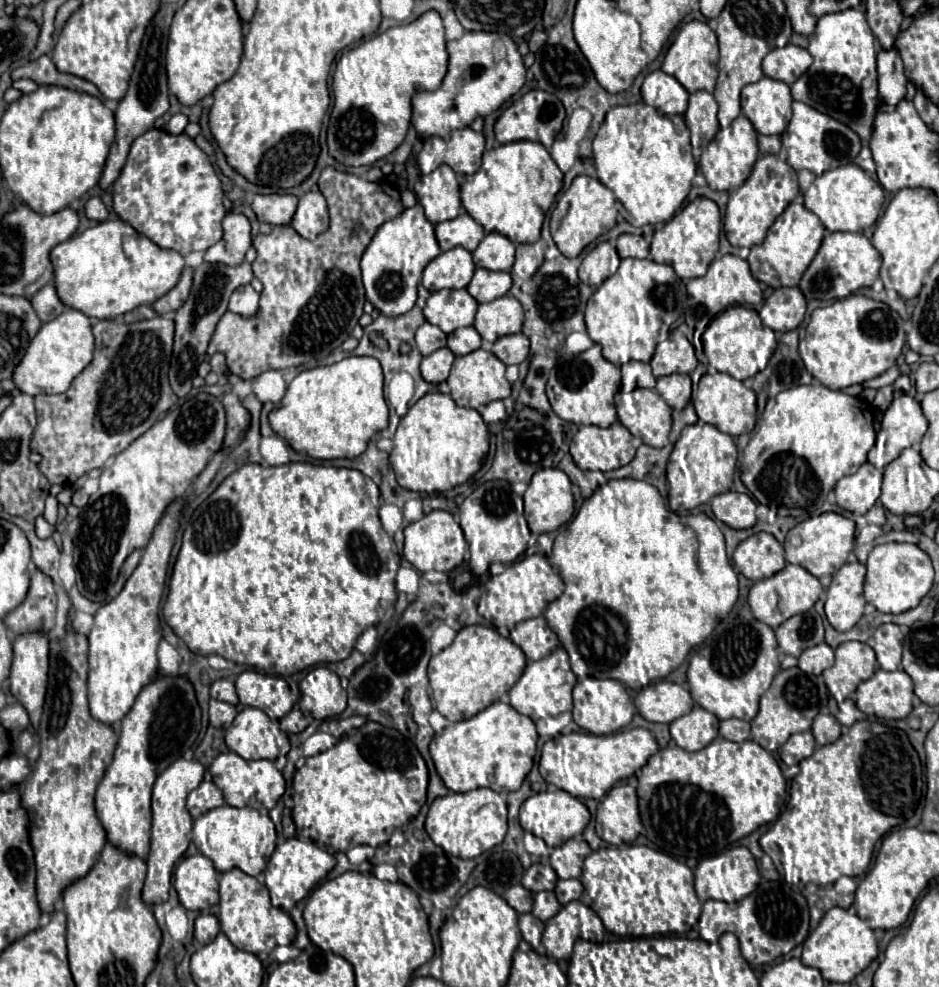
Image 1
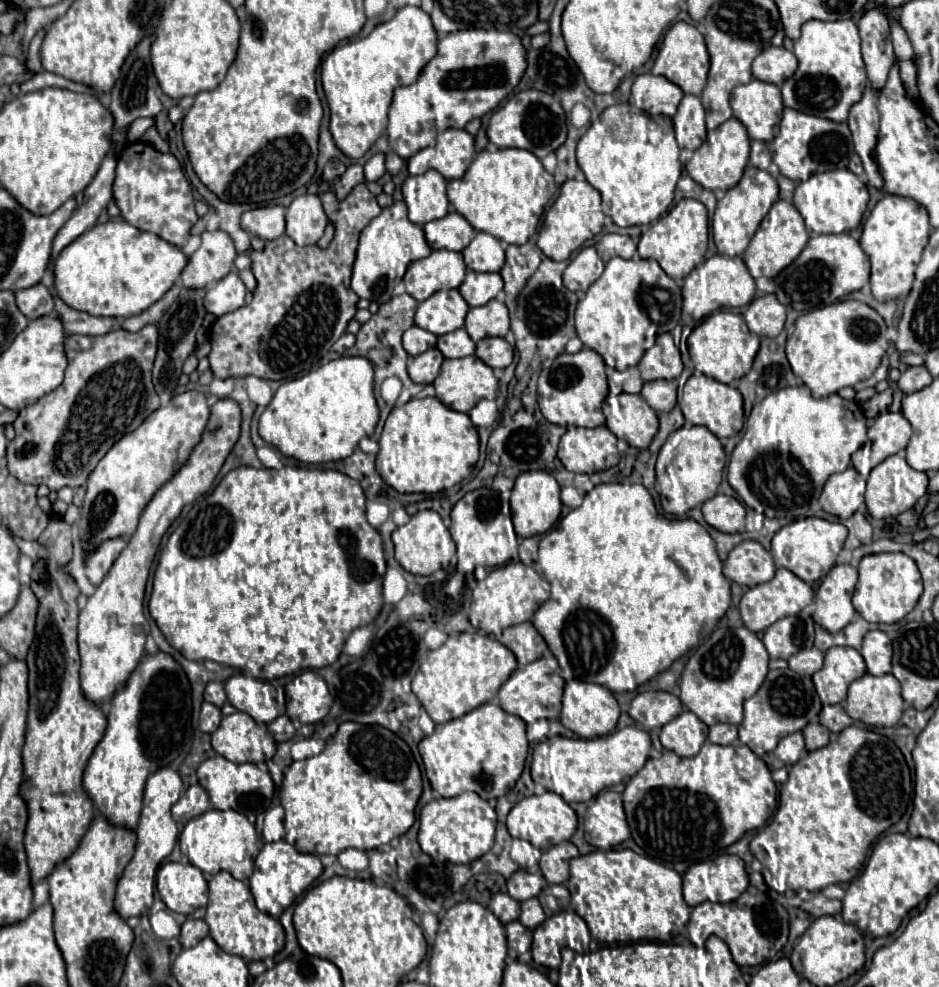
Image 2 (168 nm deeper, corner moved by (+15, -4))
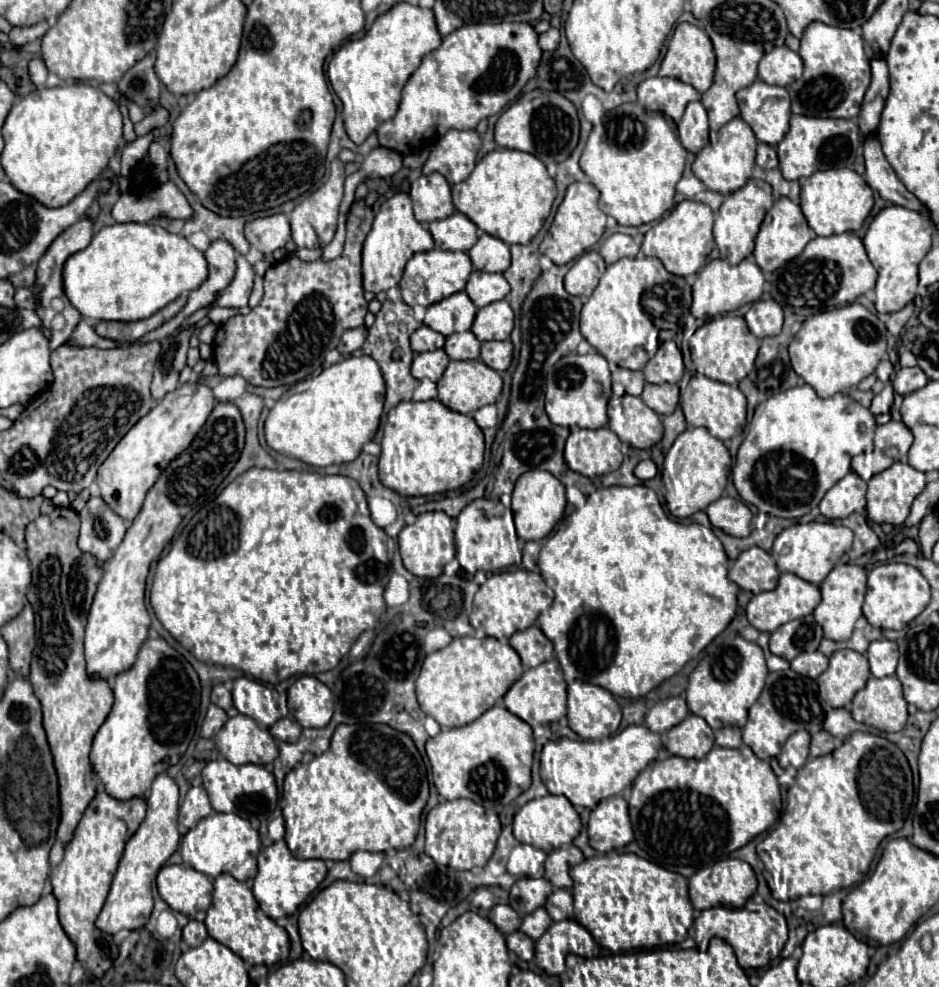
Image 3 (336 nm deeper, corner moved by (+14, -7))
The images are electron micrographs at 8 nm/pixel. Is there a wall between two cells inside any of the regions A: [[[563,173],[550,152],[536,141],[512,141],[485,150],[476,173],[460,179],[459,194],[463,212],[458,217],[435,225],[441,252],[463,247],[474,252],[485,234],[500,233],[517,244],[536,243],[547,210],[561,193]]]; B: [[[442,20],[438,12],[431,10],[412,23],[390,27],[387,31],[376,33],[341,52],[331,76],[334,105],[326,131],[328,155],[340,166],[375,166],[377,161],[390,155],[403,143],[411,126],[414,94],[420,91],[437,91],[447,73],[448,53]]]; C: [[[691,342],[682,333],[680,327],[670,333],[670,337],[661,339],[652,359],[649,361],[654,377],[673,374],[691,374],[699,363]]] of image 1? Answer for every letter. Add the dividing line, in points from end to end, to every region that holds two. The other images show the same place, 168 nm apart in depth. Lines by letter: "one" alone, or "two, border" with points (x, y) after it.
A: two, border (464, 211), (482, 227), (485, 233)
B: one
C: one

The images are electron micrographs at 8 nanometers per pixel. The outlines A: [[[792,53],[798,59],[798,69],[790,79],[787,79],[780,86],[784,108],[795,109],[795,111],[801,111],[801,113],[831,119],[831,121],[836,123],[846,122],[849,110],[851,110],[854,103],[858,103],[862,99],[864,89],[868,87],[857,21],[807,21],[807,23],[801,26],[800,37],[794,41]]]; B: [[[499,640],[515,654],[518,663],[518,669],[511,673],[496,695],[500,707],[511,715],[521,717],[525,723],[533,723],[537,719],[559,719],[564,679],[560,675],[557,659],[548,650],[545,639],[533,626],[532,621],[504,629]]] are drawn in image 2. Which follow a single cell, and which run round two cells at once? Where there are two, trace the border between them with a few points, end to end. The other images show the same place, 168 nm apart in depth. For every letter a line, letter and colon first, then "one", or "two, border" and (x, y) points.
A: one
B: two, border (548, 651), (535, 660), (523, 666), (518, 666)

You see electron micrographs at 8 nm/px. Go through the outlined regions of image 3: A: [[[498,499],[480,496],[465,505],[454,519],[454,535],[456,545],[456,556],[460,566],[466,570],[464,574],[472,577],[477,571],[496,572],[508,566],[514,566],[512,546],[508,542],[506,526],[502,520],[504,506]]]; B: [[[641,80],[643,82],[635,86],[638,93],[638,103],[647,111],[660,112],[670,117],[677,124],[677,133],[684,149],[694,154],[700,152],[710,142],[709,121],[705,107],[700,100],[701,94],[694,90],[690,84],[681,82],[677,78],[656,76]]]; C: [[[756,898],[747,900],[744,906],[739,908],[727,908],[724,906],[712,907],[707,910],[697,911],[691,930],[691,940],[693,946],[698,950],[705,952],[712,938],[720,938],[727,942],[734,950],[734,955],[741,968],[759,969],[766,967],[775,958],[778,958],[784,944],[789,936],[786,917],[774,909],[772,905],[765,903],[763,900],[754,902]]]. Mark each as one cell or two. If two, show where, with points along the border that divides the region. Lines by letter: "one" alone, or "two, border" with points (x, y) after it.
A: one
B: two, border (699, 100), (690, 101), (682, 110), (681, 117), (676, 123)
C: one

